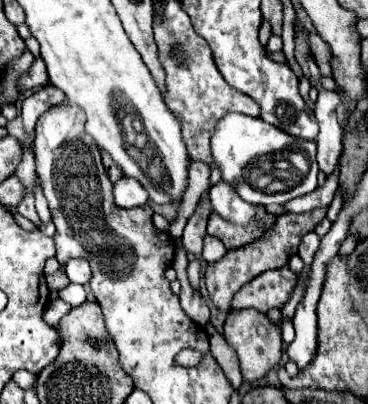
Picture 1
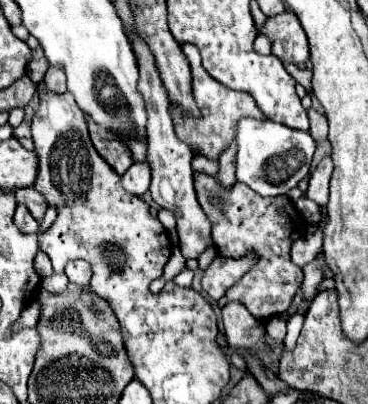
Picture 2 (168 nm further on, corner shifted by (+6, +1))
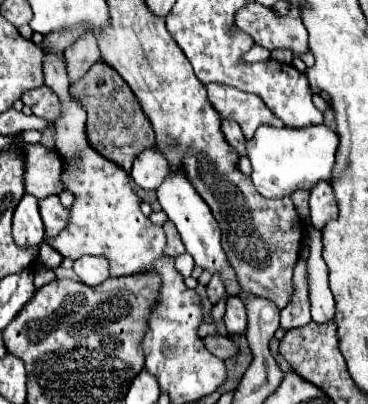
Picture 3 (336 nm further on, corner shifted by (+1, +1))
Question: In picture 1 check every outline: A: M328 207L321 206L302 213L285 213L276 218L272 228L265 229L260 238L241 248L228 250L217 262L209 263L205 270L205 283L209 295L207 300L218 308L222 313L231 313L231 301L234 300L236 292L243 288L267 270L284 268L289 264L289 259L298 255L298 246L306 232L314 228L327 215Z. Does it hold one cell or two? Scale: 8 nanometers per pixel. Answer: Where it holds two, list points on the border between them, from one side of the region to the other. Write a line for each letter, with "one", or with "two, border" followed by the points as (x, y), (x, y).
A: one

